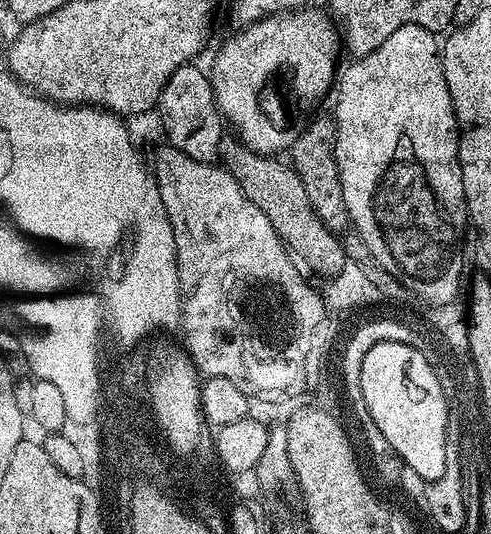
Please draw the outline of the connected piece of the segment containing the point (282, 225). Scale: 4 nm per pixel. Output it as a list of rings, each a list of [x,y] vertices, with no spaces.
[[[236,136],[222,137],[220,161],[231,172],[231,176],[235,176],[235,184],[243,188],[243,196],[247,196],[247,200],[251,200],[251,204],[255,204],[255,208],[259,208],[259,212],[271,220],[275,232],[286,247],[302,263],[305,261],[310,271],[317,266],[337,266],[344,271],[347,255],[342,239],[329,230],[323,220],[319,220],[319,216],[315,216],[315,208],[311,200],[307,200],[307,188],[303,180],[288,161],[281,160],[277,156],[256,154]]]

